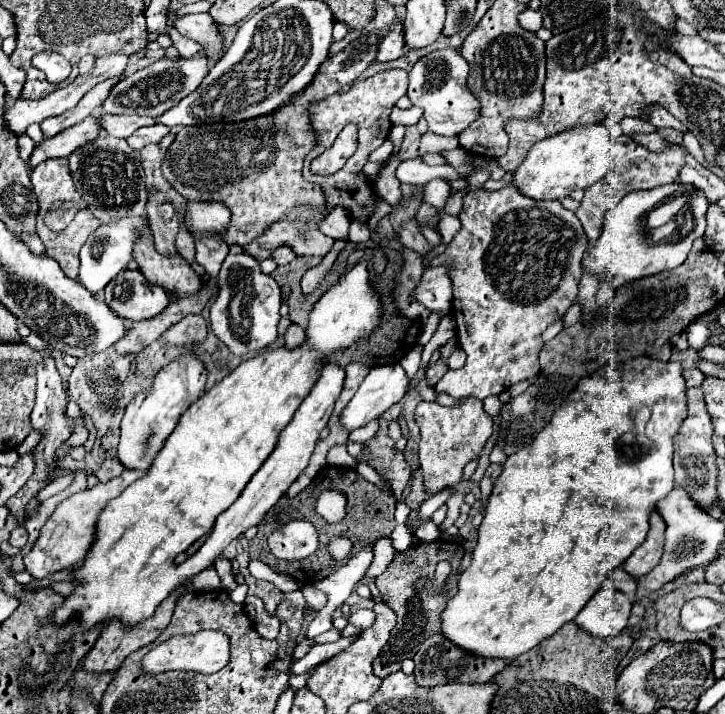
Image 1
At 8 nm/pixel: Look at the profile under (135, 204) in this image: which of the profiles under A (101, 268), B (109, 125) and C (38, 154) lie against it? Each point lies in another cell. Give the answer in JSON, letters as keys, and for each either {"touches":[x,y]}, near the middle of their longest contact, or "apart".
{"A":{"touches":[123,217]},"B":{"touches":[114,136]},"C":{"touches":[83,144]}}

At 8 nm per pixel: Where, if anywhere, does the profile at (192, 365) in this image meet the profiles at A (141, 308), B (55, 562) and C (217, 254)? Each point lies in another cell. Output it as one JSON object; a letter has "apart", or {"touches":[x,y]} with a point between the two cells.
{"A":"apart","B":{"touches":[136,469]},"C":"apart"}

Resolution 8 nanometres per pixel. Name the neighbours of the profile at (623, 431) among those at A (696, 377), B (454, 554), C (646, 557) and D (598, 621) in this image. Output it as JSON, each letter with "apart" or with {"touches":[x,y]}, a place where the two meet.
{"A":{"touches":[684,378]},"B":{"touches":[439,620]},"C":{"touches":[643,540]},"D":{"touches":[588,600]}}

